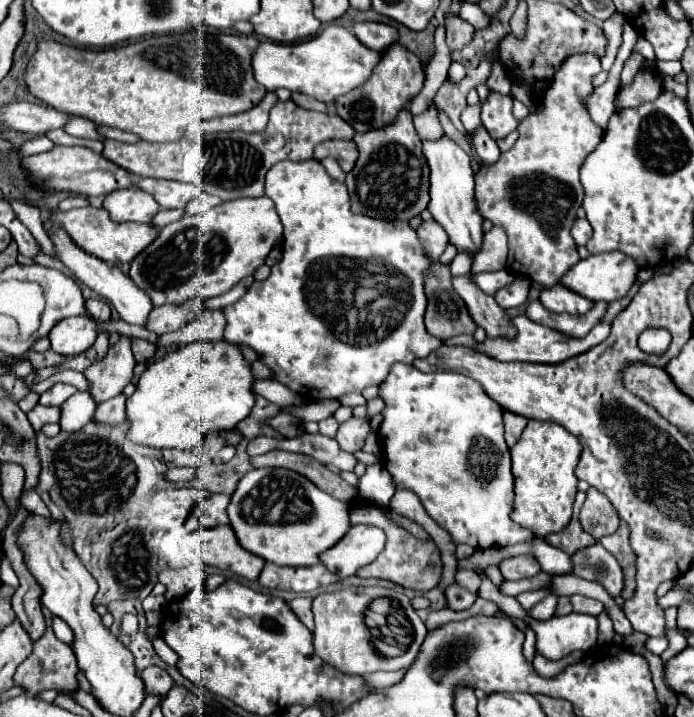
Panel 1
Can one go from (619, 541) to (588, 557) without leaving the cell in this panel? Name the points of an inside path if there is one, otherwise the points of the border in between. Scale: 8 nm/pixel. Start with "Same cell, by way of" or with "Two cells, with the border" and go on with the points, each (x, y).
Two cells, with the border (599, 543), (617, 559), (619, 566), (621, 566), (623, 573), (621, 595)

